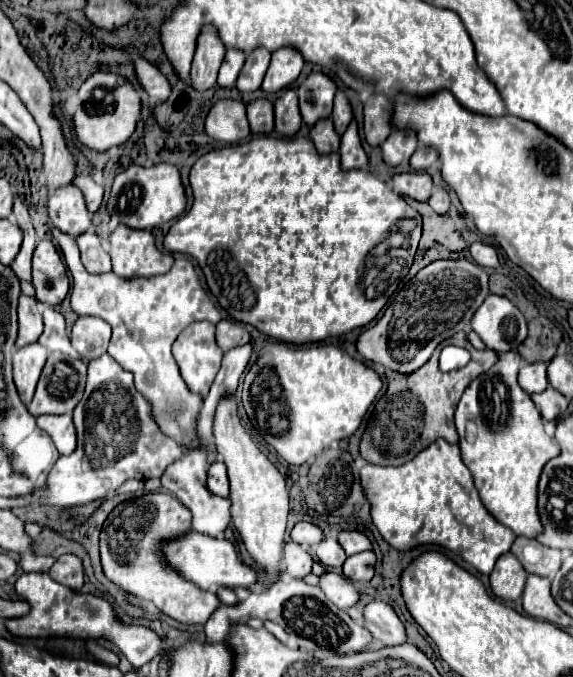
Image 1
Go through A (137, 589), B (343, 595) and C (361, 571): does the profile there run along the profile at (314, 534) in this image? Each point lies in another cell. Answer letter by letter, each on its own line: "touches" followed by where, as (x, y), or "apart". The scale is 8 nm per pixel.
A: apart
B: apart
C: apart

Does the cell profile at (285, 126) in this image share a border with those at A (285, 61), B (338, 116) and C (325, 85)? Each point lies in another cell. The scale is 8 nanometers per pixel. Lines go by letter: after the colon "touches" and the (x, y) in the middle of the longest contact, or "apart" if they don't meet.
A: touches (283, 90)
B: apart
C: touches (298, 106)

